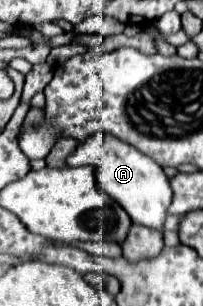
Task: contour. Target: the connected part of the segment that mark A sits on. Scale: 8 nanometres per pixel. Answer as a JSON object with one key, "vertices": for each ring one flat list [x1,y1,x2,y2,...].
{"vertices":[[103,133,103,151,105,153,99,165,95,167,99,187,105,189,105,193,109,193,109,197,113,197,129,213,133,223,161,231,163,221,167,217,167,207,173,197,169,179,163,173,163,169,151,157,145,157,141,151,119,141,109,133]]}

